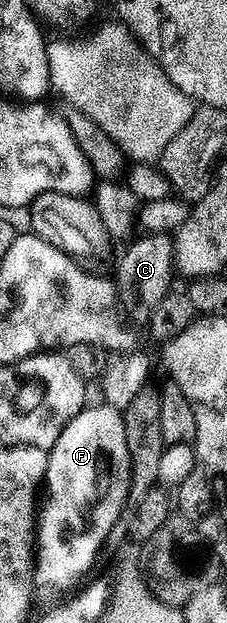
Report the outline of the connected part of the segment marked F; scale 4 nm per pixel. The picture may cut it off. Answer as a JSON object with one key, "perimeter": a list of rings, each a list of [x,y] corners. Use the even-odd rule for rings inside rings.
{"perimeter":[[[100,402],[97,408],[85,406],[78,415],[75,416],[64,427],[62,434],[58,434],[58,442],[48,452],[48,474],[46,477],[46,492],[48,488],[48,497],[43,497],[42,503],[38,508],[38,523],[36,526],[36,546],[34,549],[34,580],[37,585],[49,584],[52,588],[60,588],[63,584],[70,584],[78,579],[80,574],[89,566],[90,562],[97,559],[101,546],[106,542],[107,536],[117,527],[120,515],[125,515],[126,505],[129,503],[129,488],[131,486],[131,466],[130,454],[126,448],[126,433],[123,430],[124,418],[119,408],[113,408],[107,402]]]}

